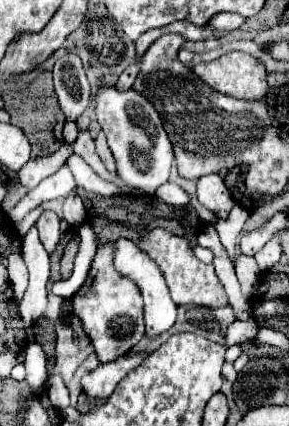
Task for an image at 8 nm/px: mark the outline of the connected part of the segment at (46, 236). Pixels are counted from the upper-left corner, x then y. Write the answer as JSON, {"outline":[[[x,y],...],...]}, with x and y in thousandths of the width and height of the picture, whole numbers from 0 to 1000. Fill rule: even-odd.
{"outline":[[[152,493],[125,516],[125,535],[138,545],[138,568],[152,573],[152,582],[180,592],[208,563],[208,512],[194,507],[194,498]]]}

